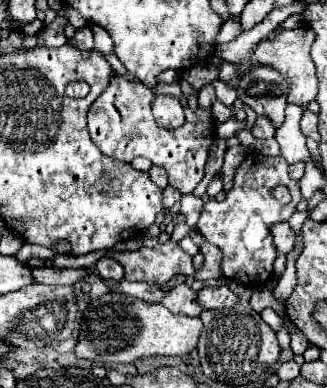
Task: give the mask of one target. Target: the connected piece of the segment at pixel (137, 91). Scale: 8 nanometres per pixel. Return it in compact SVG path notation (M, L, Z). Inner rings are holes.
M113 75L109 87L93 101L87 111L87 127L93 143L99 151L111 159L131 163L135 157L147 157L155 165L163 165L169 175L169 183L179 193L191 193L203 177L203 167L209 157L209 145L215 139L215 121L209 111L191 111L179 89L179 83L163 83L155 87L145 87L141 83L127 81L121 75ZM157 95L177 97L185 109L185 123L179 129L163 129L155 123L151 113L151 103Z

